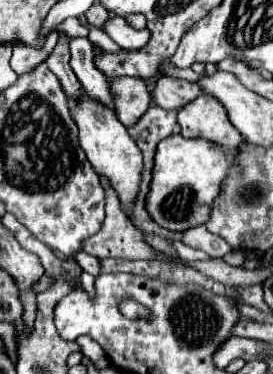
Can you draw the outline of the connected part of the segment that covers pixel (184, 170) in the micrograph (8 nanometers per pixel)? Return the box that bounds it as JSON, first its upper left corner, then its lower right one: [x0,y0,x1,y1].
[147,135,237,231]

